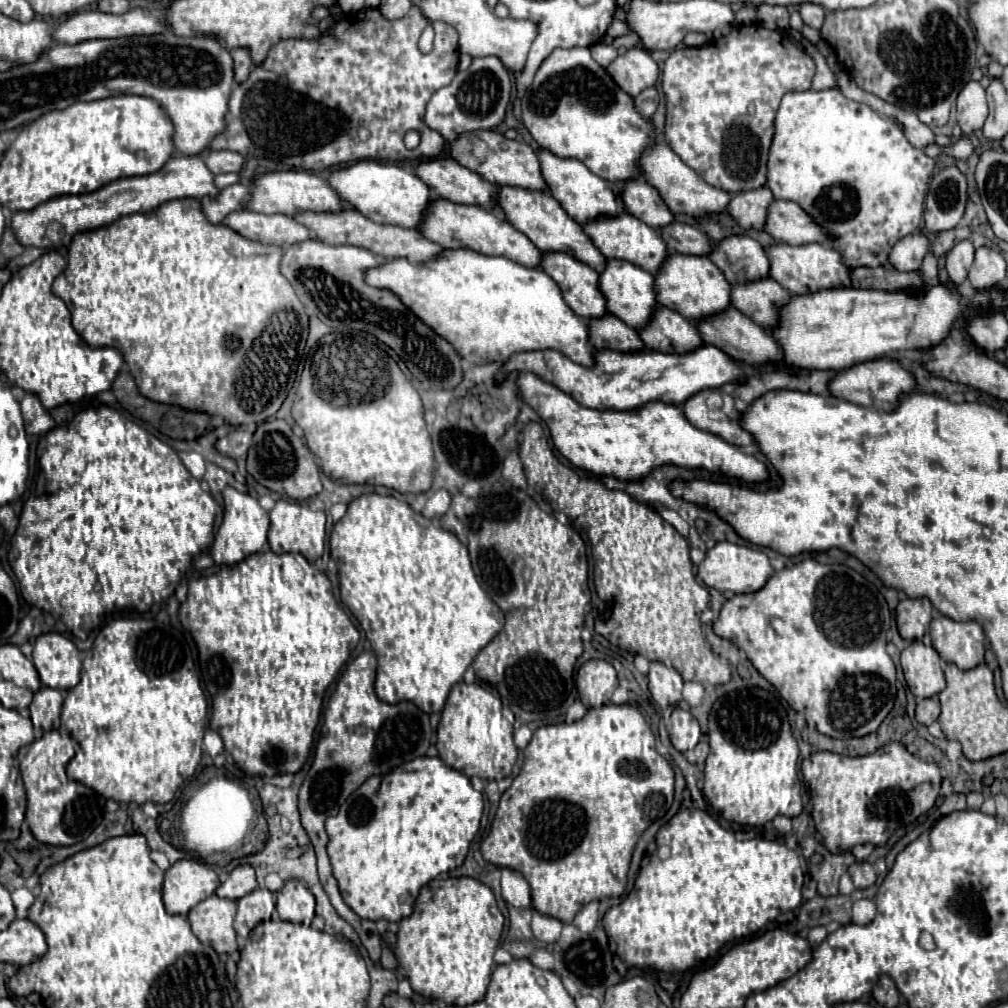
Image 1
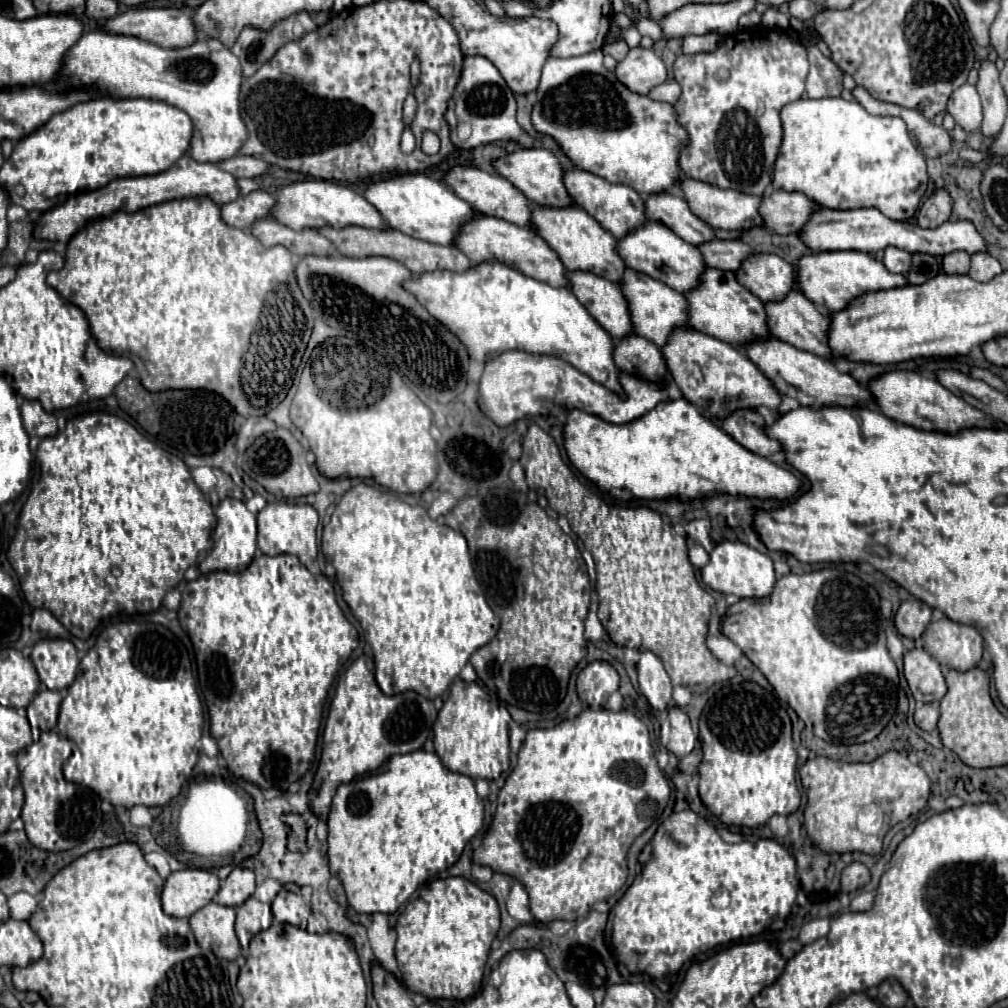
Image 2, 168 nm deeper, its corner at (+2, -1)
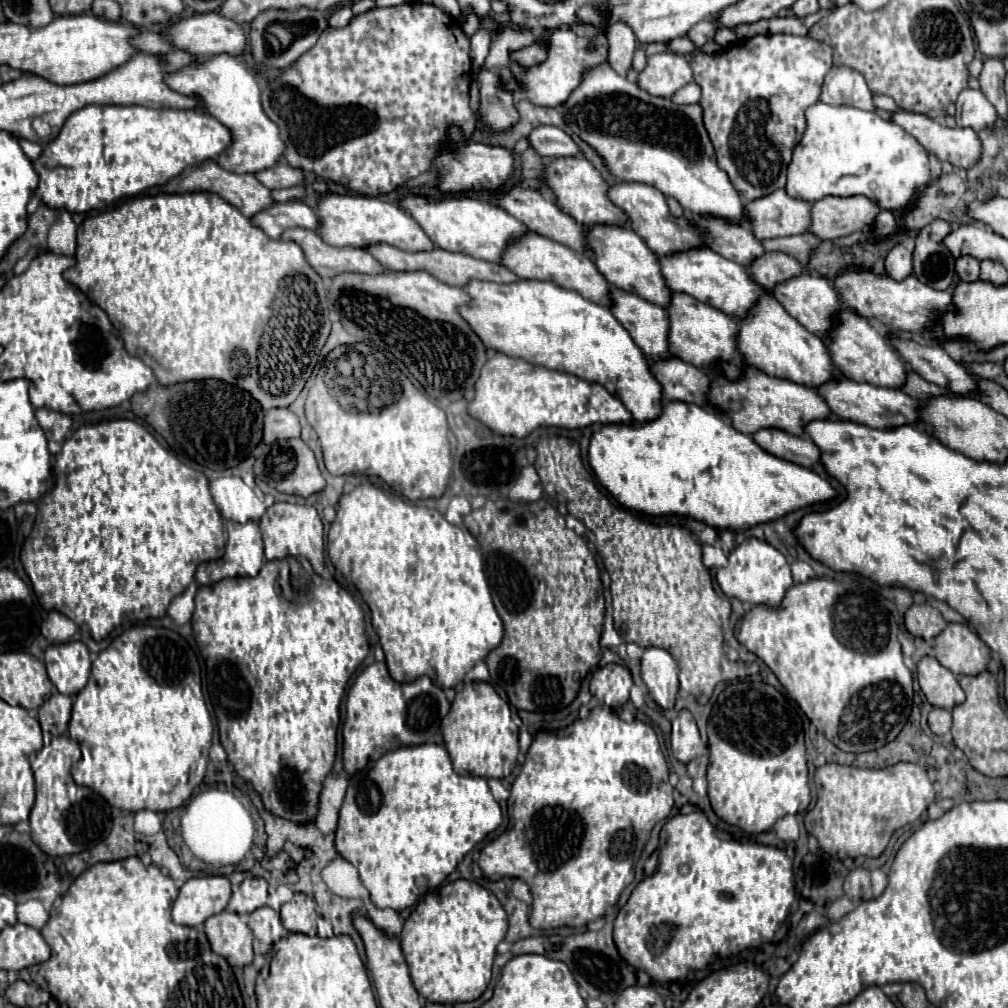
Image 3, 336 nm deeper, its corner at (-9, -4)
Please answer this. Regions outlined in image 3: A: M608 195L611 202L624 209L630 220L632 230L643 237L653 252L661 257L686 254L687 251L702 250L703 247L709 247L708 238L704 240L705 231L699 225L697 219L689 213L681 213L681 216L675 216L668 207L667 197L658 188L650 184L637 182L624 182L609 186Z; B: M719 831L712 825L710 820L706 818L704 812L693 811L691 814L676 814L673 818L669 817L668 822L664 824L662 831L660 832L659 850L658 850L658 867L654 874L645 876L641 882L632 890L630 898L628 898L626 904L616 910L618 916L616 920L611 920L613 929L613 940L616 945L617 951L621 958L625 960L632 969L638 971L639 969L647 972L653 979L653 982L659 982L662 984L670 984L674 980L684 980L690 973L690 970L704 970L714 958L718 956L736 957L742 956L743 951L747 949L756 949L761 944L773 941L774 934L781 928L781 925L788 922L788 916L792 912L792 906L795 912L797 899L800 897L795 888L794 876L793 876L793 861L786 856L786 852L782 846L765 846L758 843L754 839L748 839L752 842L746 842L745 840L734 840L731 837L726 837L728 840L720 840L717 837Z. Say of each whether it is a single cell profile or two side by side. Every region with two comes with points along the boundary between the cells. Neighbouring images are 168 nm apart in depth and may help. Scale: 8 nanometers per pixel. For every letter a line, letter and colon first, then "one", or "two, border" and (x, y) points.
A: one
B: one

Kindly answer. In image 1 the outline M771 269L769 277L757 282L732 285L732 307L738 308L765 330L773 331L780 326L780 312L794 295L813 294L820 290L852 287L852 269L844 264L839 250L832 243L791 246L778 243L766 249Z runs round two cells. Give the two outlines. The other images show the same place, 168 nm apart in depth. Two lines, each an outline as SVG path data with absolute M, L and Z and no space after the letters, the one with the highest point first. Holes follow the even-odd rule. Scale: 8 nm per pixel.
M778 243L766 249L771 269L769 277L787 288L793 295L813 294L820 290L852 287L852 269L844 264L839 250L832 243L791 246Z
M773 278L757 282L732 285L732 307L738 308L765 330L773 331L780 326L780 312L794 296Z

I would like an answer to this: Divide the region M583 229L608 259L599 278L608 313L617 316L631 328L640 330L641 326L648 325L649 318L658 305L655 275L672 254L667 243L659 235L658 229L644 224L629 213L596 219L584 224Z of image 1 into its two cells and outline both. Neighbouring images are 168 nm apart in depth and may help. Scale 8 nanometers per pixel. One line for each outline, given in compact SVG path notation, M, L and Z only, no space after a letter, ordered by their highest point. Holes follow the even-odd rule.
M625 213L610 218L600 218L583 225L586 234L593 240L595 246L607 259L626 260L635 266L647 270L650 274L658 274L663 263L672 254L663 237L656 228L644 224L639 218Z
M608 259L605 270L600 272L599 286L606 298L608 313L636 330L648 325L649 318L658 305L654 274L626 260Z

